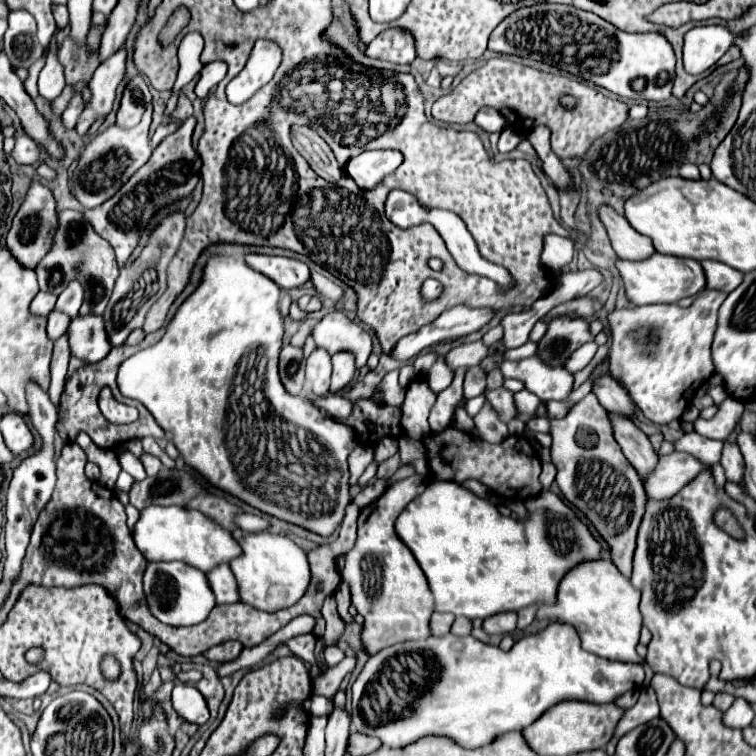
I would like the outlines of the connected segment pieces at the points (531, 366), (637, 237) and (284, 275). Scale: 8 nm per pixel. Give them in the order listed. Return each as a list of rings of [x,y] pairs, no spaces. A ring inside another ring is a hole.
[[[537,356],[515,362],[503,360],[499,368],[503,376],[523,378],[525,388],[543,400],[567,400],[573,392],[573,376],[567,370],[545,364]]]
[[[603,206],[599,216],[607,228],[613,250],[621,260],[645,260],[655,254],[651,238],[639,234],[625,216],[619,216],[613,208]]]
[[[250,254],[246,257],[246,263],[285,290],[299,288],[311,280],[309,266],[293,258]]]

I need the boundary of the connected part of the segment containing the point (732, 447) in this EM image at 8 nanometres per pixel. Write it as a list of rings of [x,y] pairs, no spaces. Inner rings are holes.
[[[727,442],[727,450],[723,450],[723,458],[721,458],[721,466],[725,470],[725,476],[729,482],[741,484],[743,482],[743,474],[745,474],[745,462],[743,462],[743,454],[737,448],[737,444]]]

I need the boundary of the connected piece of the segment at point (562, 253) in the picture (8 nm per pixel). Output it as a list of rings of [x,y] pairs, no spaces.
[[[555,234],[545,237],[541,253],[541,264],[551,272],[557,272],[561,266],[566,266],[573,260],[575,240]]]

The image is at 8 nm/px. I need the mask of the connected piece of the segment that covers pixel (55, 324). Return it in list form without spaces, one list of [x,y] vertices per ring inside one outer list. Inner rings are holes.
[[[53,310],[51,314],[49,314],[49,320],[47,320],[47,336],[55,342],[55,340],[59,340],[63,334],[65,334],[65,330],[67,330],[67,326],[69,326],[69,316],[67,314],[63,314],[63,312],[59,312],[59,310]]]

